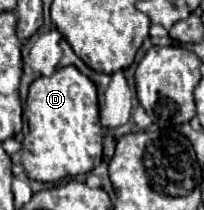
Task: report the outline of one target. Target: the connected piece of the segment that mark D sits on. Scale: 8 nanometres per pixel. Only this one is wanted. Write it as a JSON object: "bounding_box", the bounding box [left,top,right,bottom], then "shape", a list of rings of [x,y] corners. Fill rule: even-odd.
{"bounding_box":[21,65,103,183],"shape":[[[73,65],[57,69],[51,77],[39,77],[29,87],[27,97],[29,133],[23,139],[21,163],[29,179],[55,183],[67,175],[89,173],[95,169],[95,159],[101,159],[103,127],[99,123],[97,89]]]}

